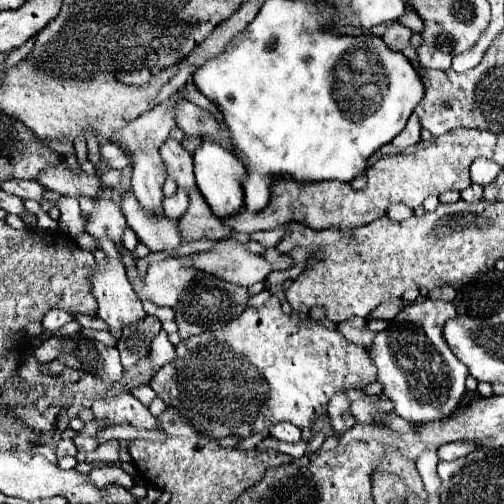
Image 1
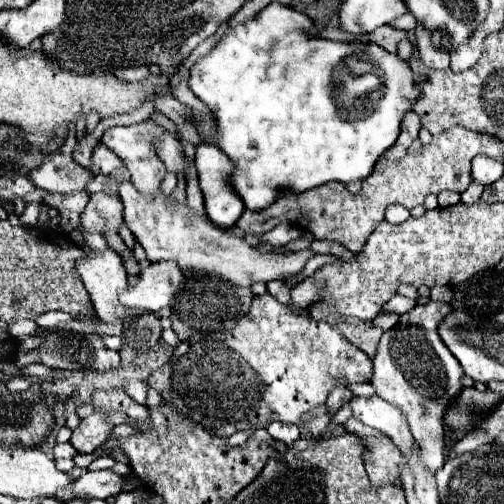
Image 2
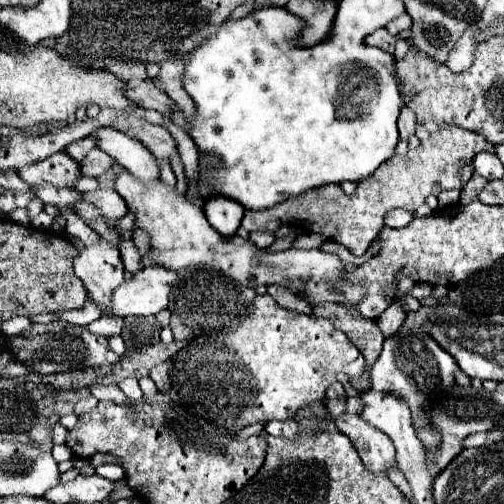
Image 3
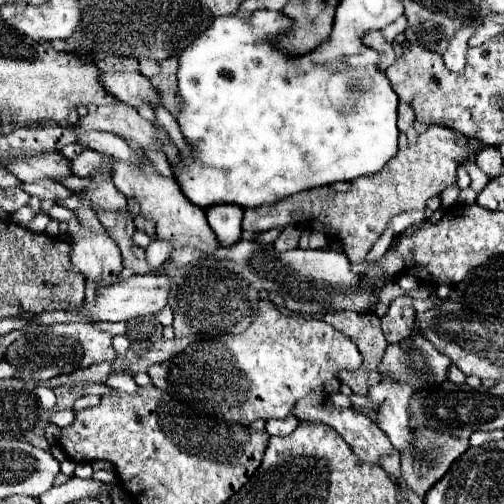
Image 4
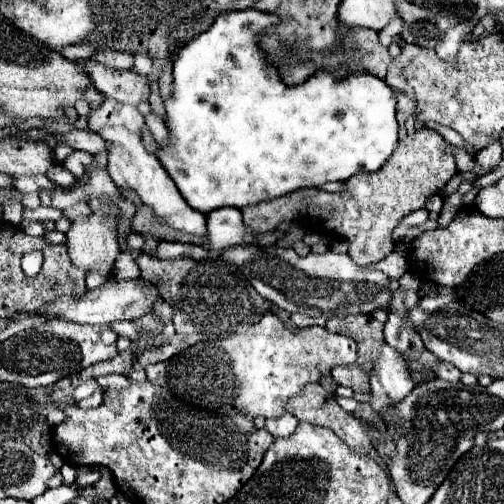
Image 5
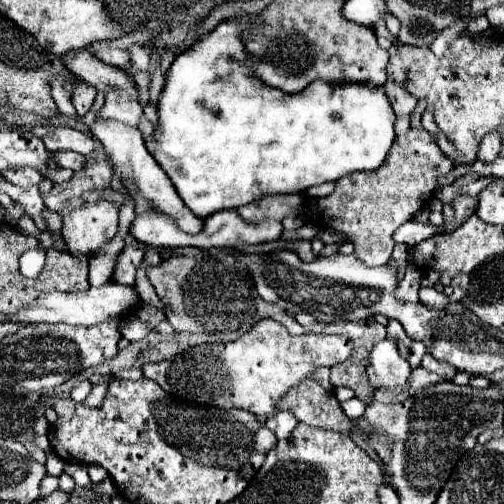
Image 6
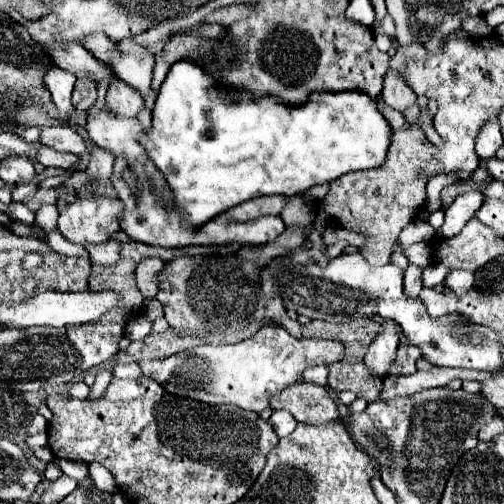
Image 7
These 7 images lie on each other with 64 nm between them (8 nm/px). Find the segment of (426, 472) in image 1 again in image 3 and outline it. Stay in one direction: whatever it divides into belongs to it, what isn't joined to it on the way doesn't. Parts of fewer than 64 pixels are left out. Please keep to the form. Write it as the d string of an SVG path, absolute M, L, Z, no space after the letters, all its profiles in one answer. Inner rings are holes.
M422 306L418 312L408 312L408 318L400 328L400 332L384 340L384 350L370 370L374 390L392 392L408 402L412 410L414 430L428 450L434 450L438 446L440 434L432 430L428 420L422 416L426 398L434 392L450 388L454 384L454 370L458 368L456 360L448 352L444 352L428 334L428 316L432 314L432 310L434 308Z

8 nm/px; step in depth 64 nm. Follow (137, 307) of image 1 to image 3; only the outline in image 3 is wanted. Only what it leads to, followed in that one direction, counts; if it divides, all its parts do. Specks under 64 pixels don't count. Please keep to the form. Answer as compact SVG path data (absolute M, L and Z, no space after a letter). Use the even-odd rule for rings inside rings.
M98 238L94 244L84 244L84 248L78 250L74 272L100 308L108 306L112 292L124 282L120 252L104 238Z

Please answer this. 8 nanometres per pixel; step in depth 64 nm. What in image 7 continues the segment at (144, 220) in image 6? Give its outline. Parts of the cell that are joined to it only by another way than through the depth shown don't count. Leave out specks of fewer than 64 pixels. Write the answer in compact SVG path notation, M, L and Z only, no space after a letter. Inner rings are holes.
M182 60L172 64L156 96L152 128L144 130L138 140L144 144L148 160L152 160L152 164L162 172L172 198L162 200L156 188L148 184L142 164L136 164L132 172L136 176L140 198L134 210L120 216L120 228L136 242L162 248L180 248L192 244L192 234L198 232L200 226L246 200L270 194L304 194L308 188L332 182L346 172L380 166L390 146L390 126L378 112L376 100L362 92L316 92L300 108L290 108L272 96L250 98L234 90L220 90L204 68Z

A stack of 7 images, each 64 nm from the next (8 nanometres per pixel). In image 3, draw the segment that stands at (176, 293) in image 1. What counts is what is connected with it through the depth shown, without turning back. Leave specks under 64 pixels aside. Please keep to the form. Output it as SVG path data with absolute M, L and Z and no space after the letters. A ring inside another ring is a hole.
M162 266L144 268L116 288L108 306L108 314L118 318L154 316L168 306L168 296L174 282L174 270Z

